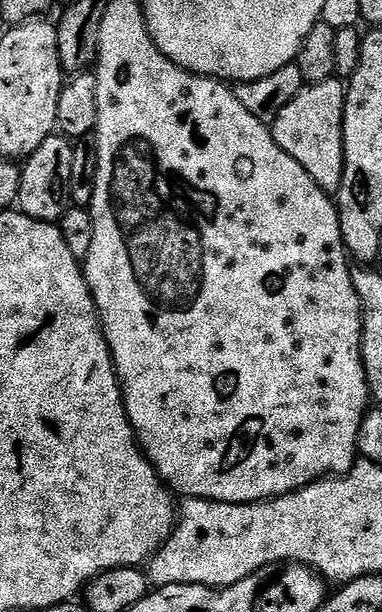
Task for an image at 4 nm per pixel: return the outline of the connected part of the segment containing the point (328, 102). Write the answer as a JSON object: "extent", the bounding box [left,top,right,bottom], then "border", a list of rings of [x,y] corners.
{"extent":[270,77,345,196],"border":[[[337,77],[306,84],[270,123],[278,148],[282,148],[286,156],[294,156],[294,160],[306,168],[306,176],[310,176],[310,180],[314,180],[314,184],[329,196],[339,195],[344,175],[345,97],[345,83]]]}

